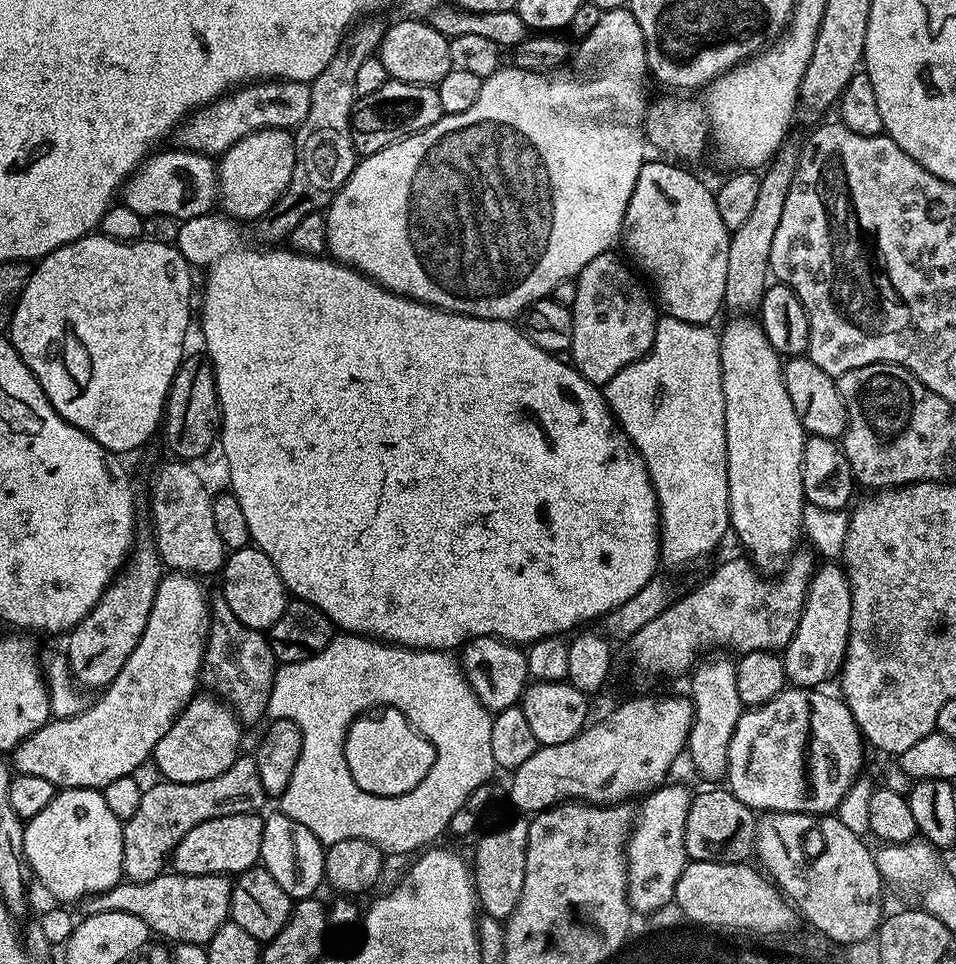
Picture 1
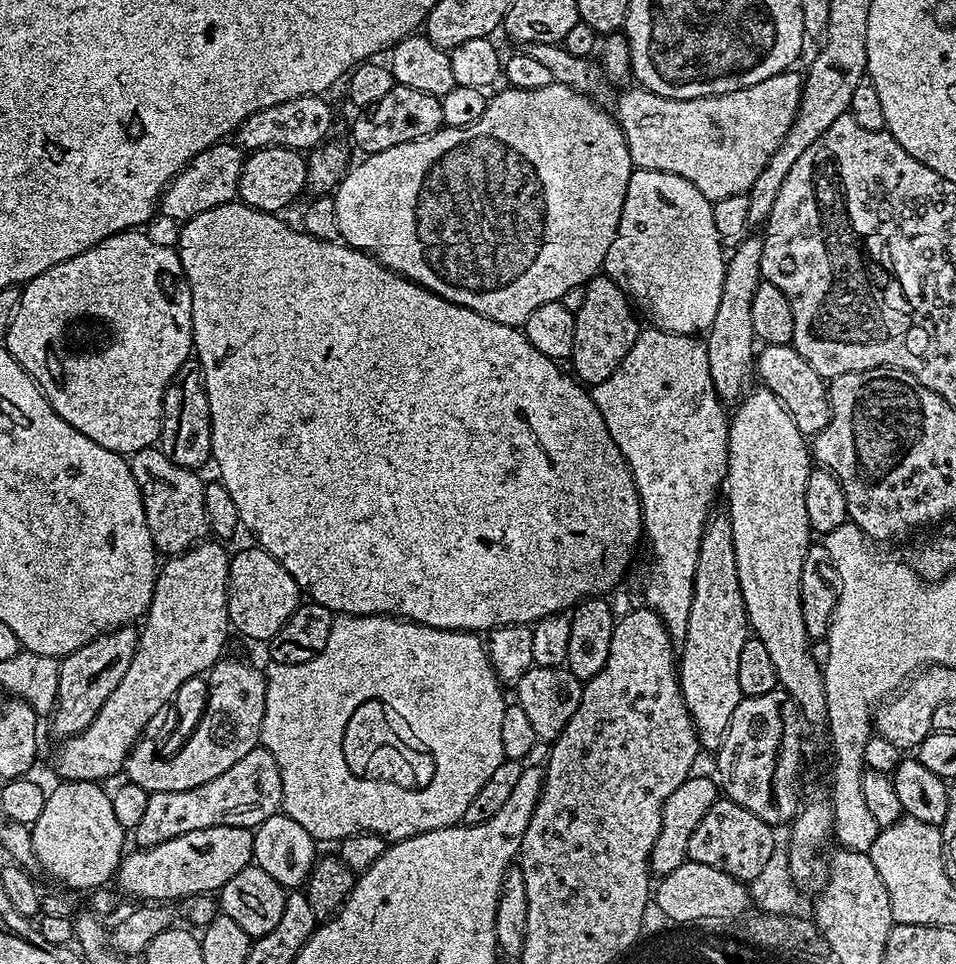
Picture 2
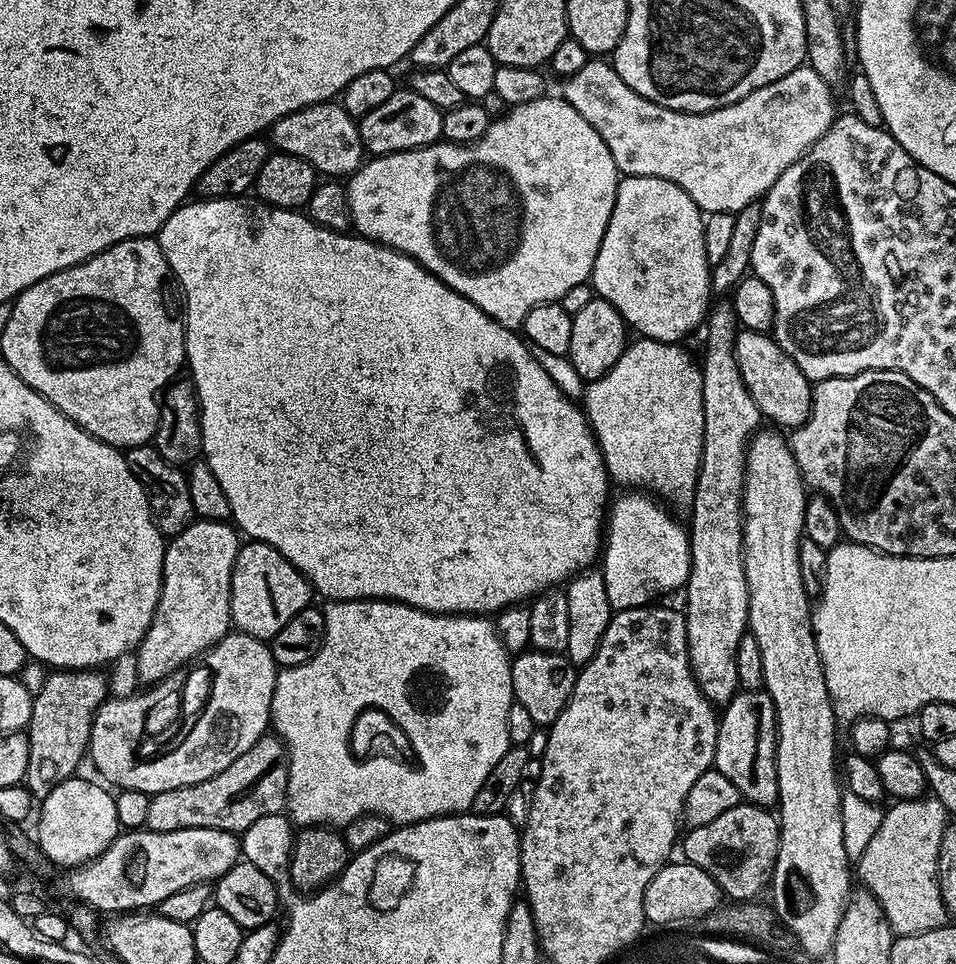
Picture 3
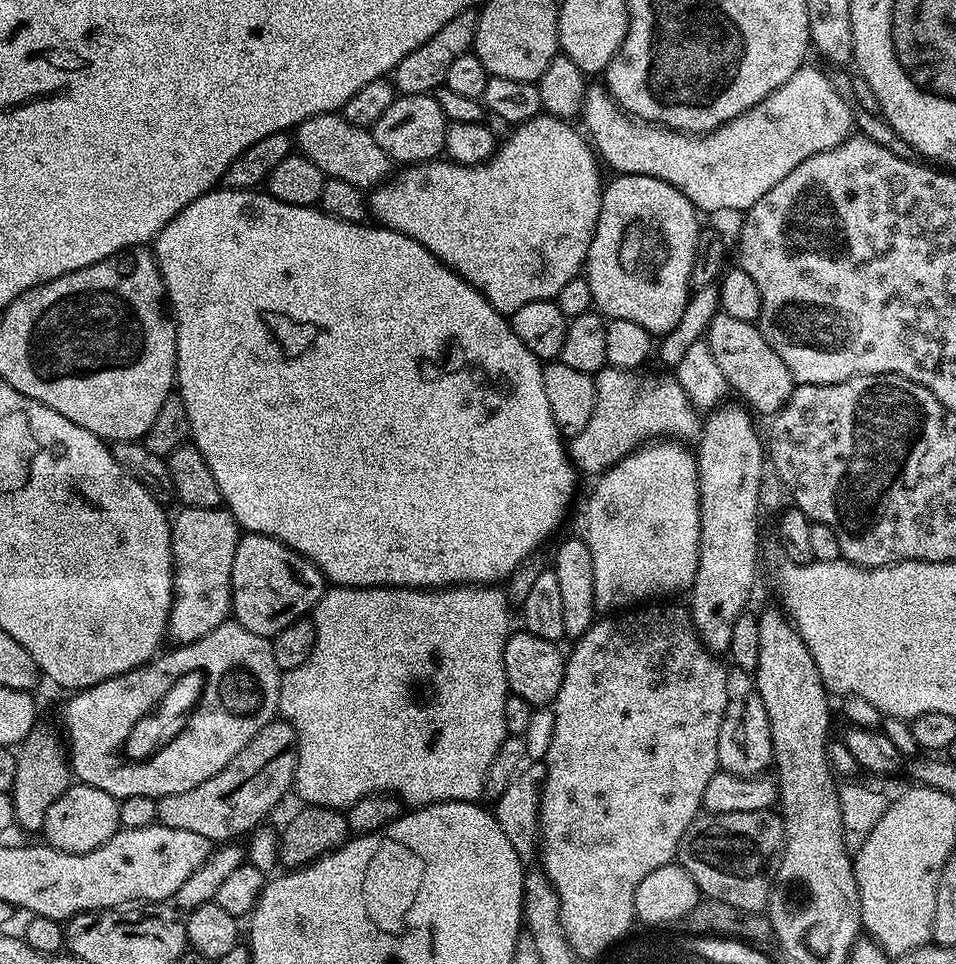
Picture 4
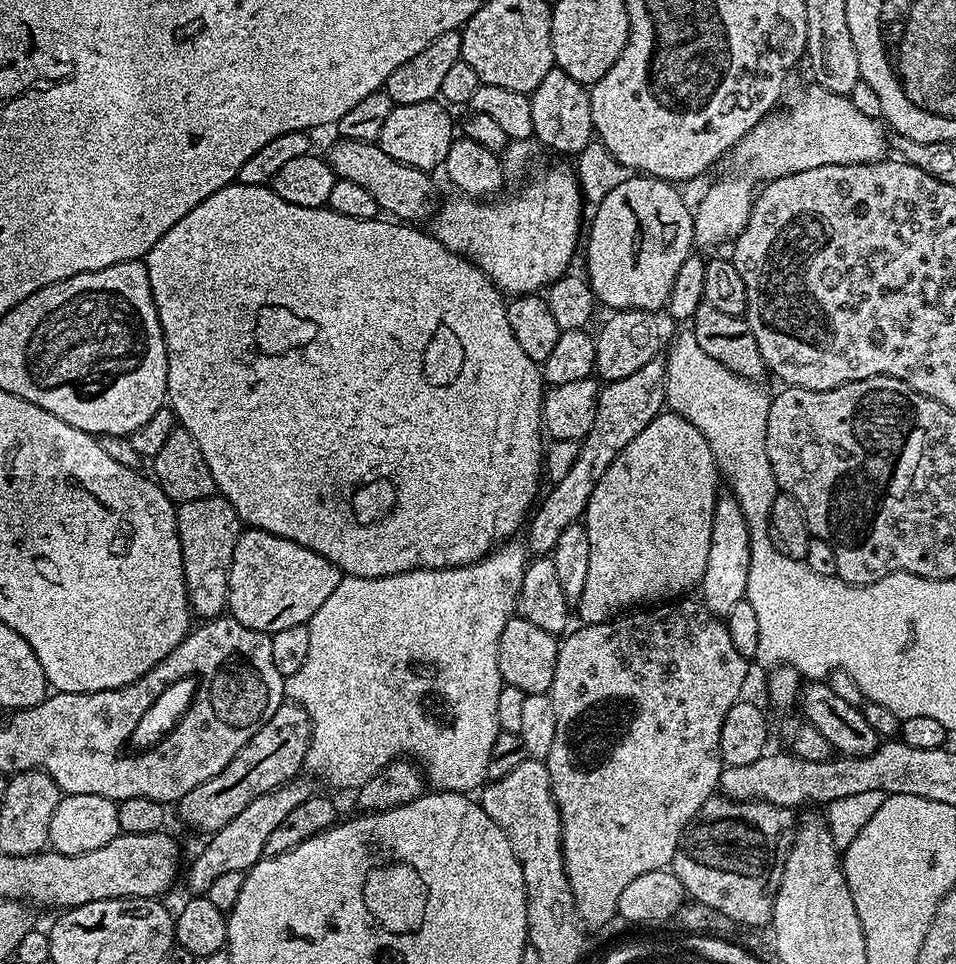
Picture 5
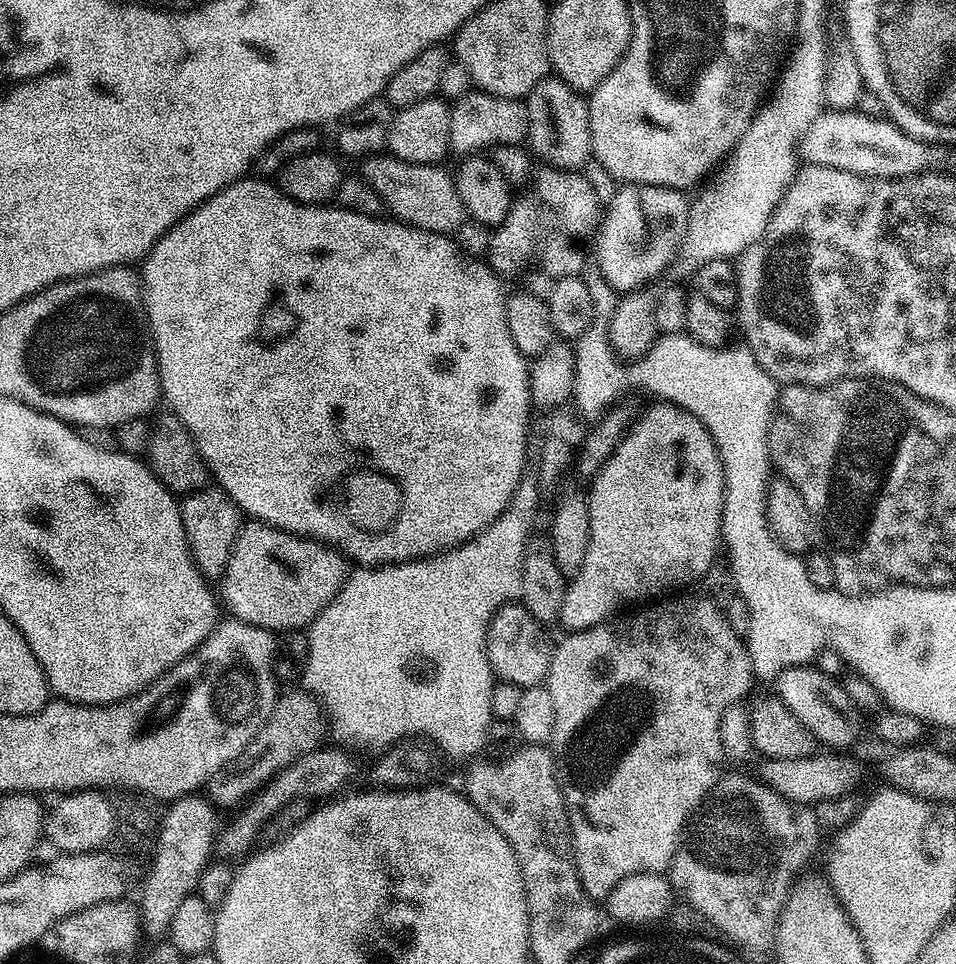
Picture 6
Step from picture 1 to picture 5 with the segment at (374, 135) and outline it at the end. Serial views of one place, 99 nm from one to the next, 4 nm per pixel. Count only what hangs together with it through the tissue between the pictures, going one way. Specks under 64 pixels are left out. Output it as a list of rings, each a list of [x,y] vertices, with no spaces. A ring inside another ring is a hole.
[[[439,99],[395,105],[390,110],[390,118],[386,118],[386,123],[382,125],[378,141],[380,148],[386,150],[390,158],[398,158],[398,162],[406,166],[414,166],[427,173],[431,173],[432,168],[439,169],[446,154],[450,154],[454,139],[452,116],[447,110],[449,111]]]

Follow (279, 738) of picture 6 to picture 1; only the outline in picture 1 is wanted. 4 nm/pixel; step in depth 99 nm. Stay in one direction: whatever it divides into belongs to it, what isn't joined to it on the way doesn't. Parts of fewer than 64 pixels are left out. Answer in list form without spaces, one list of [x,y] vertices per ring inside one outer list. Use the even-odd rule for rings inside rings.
[[[252,754],[237,756],[231,766],[218,774],[218,778],[210,778],[206,782],[159,783],[153,788],[144,788],[142,802],[138,802],[134,818],[123,821],[122,866],[124,876],[134,883],[150,882],[163,873],[178,842],[182,842],[182,838],[186,838],[194,826],[202,826],[202,822],[213,820],[215,816],[259,813],[260,807],[266,802],[256,757]]]

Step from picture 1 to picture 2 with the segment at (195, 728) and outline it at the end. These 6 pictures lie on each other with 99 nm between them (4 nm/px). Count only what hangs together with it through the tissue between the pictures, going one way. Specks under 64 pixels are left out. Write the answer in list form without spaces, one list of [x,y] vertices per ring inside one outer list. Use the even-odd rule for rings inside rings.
[[[228,659],[219,660],[207,677],[208,701],[194,733],[196,756],[184,752],[181,756],[166,757],[163,764],[157,749],[148,752],[148,744],[144,744],[140,752],[131,752],[128,756],[126,773],[128,772],[127,779],[131,783],[142,786],[150,794],[190,790],[194,786],[202,786],[202,782],[218,778],[218,774],[226,774],[234,762],[246,758],[250,750],[257,748],[268,681],[265,673],[261,669],[259,672],[254,665],[247,664],[244,660]]]

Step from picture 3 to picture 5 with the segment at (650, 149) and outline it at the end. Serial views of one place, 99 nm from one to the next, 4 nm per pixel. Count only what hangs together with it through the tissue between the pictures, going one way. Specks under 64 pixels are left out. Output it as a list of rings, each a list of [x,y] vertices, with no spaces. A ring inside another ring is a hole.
[[[819,86],[811,87],[801,94],[793,108],[765,116],[736,143],[734,156],[748,164],[753,181],[777,180],[814,166],[872,164],[885,159],[890,147],[880,120],[866,118],[847,96],[839,96]]]

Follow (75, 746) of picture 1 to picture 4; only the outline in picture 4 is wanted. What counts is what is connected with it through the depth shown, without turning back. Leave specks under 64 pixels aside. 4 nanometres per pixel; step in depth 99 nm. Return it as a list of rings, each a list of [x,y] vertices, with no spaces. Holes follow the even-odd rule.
[[[223,507],[185,508],[174,516],[172,525],[172,609],[168,619],[167,635],[177,645],[189,645],[200,640],[229,619],[232,611],[232,567],[234,550],[238,546],[242,529],[232,513]]]

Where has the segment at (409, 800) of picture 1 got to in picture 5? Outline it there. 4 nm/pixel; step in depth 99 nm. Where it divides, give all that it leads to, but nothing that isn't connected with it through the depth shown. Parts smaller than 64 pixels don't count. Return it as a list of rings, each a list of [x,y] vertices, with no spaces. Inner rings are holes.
[[[512,538],[501,543],[481,560],[457,568],[419,568],[413,572],[382,578],[344,576],[334,594],[330,594],[330,598],[326,598],[326,602],[318,606],[318,610],[307,623],[310,630],[310,650],[306,663],[298,669],[298,674],[290,674],[284,681],[285,697],[293,704],[302,705],[312,723],[312,741],[304,759],[304,768],[312,771],[311,775],[317,781],[320,779],[332,788],[355,790],[370,782],[370,778],[374,778],[374,774],[382,771],[392,760],[411,758],[420,765],[427,783],[433,789],[442,792],[475,793],[488,780],[490,750],[494,750],[494,742],[501,731],[496,717],[498,694],[502,687],[498,670],[498,638],[502,638],[506,622],[517,611],[524,568],[527,567],[529,559],[530,553],[525,541]]]

